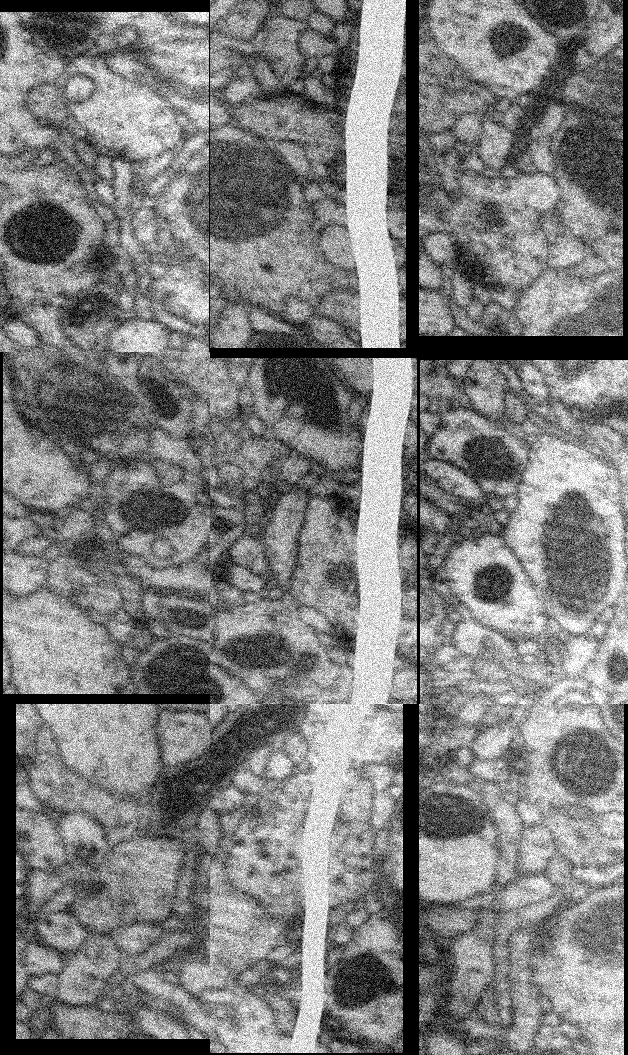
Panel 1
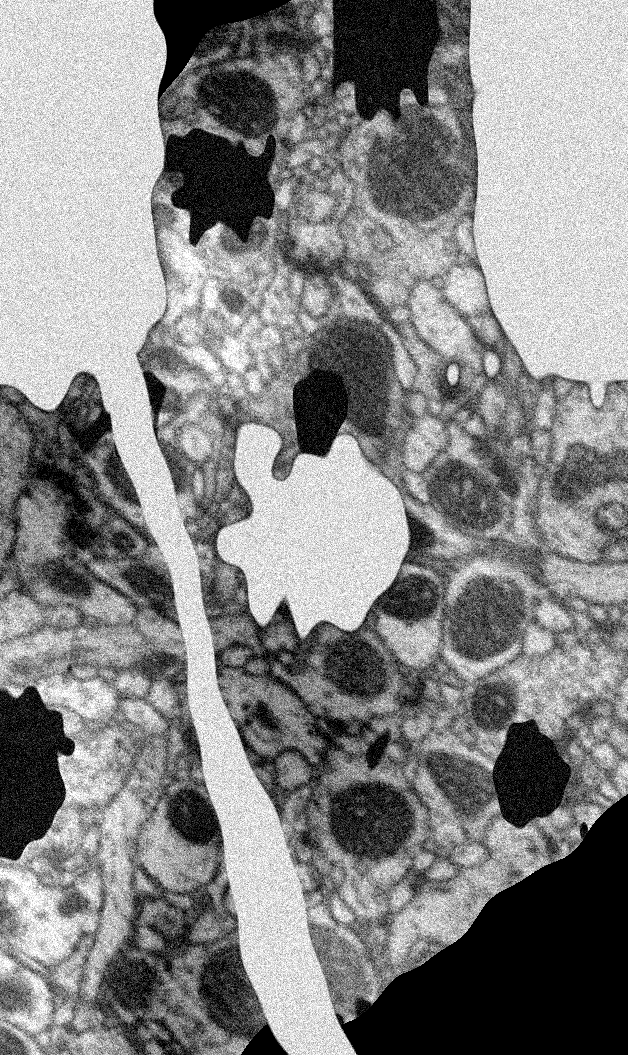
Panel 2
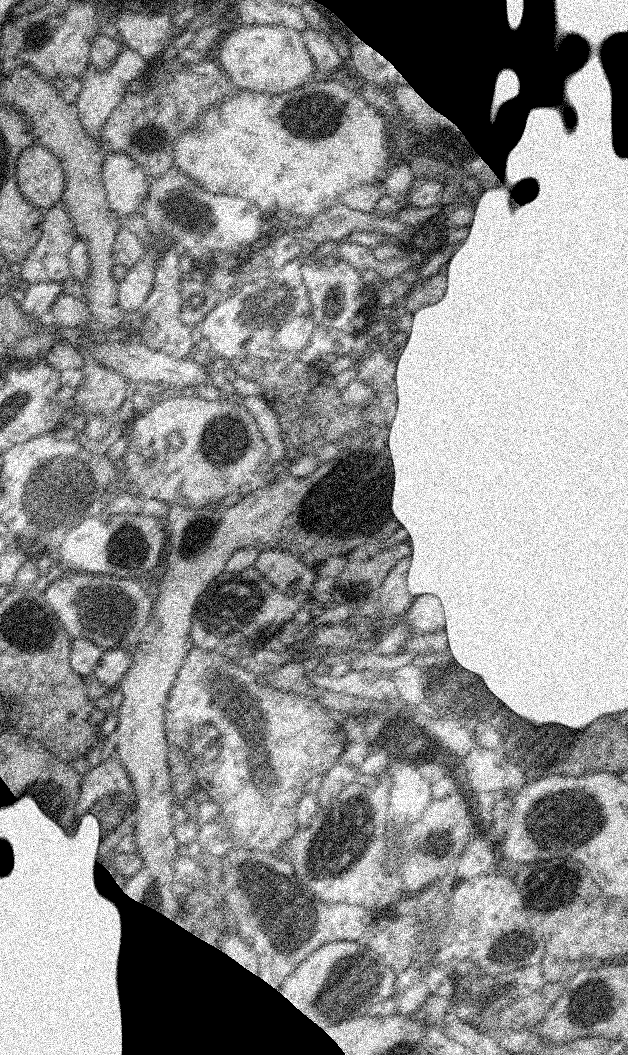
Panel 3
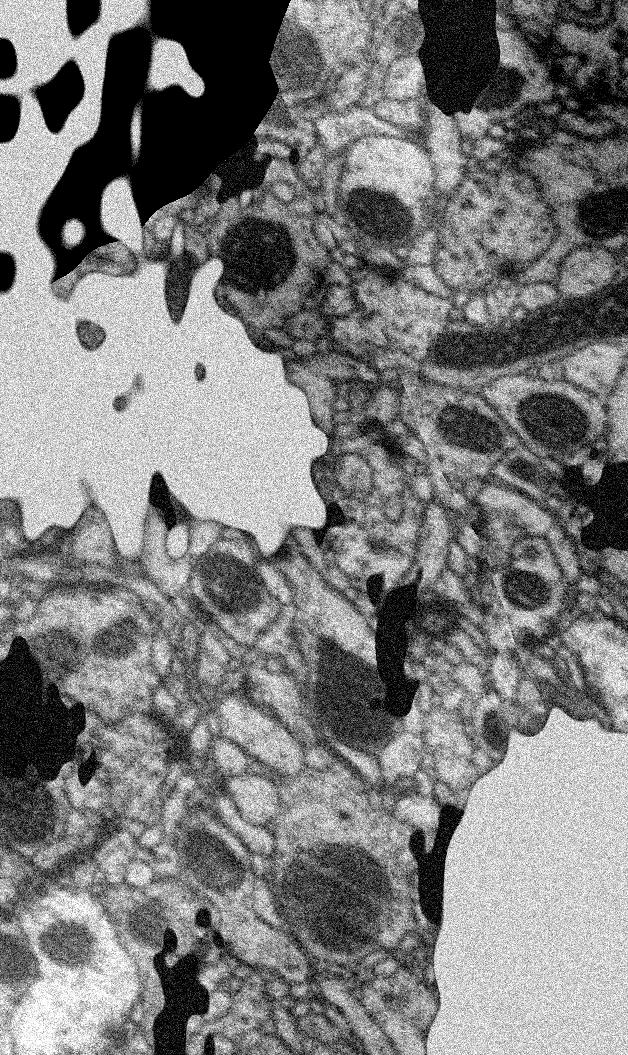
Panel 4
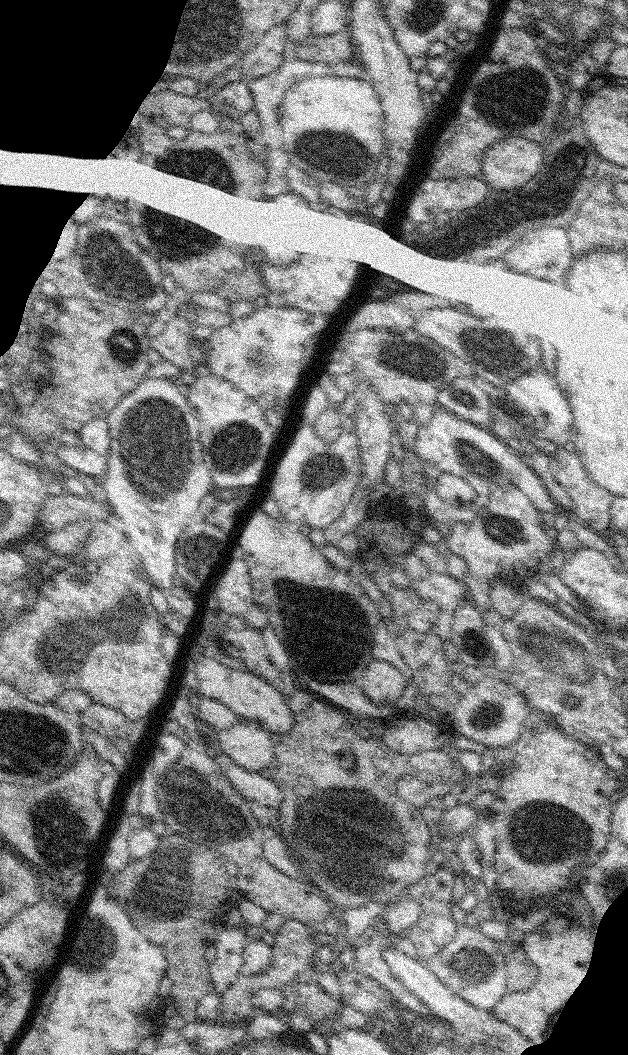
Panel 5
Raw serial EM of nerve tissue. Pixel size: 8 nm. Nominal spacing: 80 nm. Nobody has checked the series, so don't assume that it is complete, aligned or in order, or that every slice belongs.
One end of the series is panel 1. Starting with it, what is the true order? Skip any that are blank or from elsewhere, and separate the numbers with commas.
1, 4, 5, 2, 3

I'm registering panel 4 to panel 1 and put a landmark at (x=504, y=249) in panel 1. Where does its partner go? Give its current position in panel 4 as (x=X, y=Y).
(x=144, y=749)

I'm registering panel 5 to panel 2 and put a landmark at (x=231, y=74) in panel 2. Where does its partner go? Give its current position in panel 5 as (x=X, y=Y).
(x=569, y=852)

